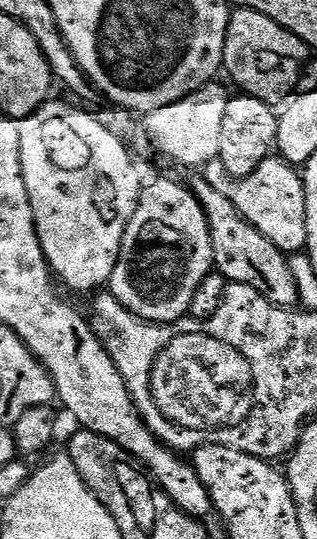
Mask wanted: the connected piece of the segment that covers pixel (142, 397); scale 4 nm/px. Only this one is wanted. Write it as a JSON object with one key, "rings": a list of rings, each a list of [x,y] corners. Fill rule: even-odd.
{"rings":[[[98,291],[93,294],[94,302],[90,305],[90,313],[88,312],[90,329],[104,347],[104,351],[108,351],[112,363],[116,363],[128,387],[130,398],[133,399],[134,406],[138,408],[138,413],[142,416],[143,423],[167,449],[181,450],[181,445],[188,441],[187,434],[178,432],[172,423],[168,423],[168,419],[164,419],[164,415],[160,415],[150,390],[154,360],[158,358],[159,351],[176,335],[175,326],[170,323],[145,321],[119,303],[113,292],[106,292]]]}

